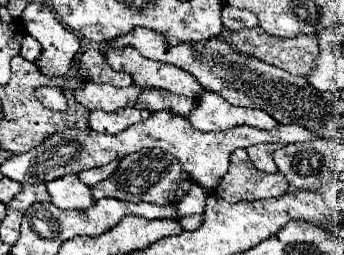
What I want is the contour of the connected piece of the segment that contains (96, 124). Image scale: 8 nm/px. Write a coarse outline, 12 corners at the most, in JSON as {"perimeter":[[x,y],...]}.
{"perimeter":[[95,110],[89,126],[103,134],[119,134],[149,118],[149,110]]}

